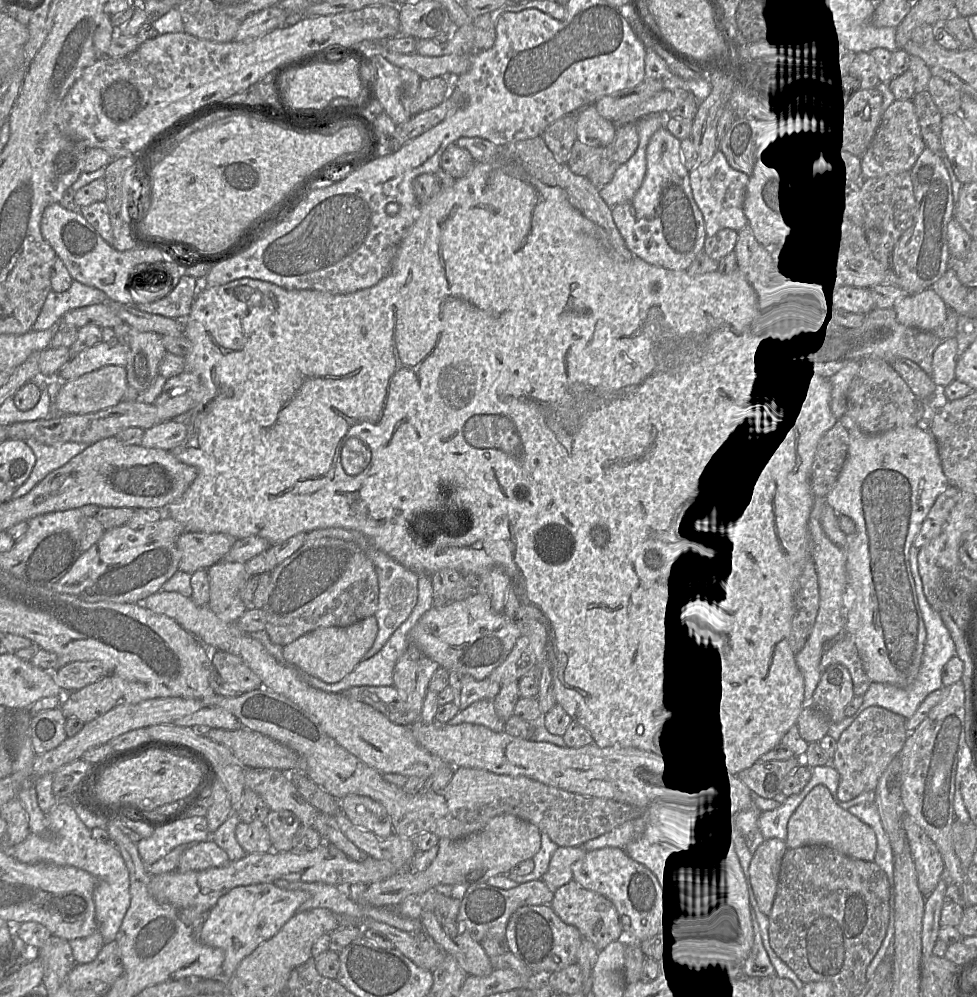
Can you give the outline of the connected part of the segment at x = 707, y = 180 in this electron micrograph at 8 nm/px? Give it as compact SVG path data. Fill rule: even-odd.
M721 149L715 152L710 161L690 170L693 196L703 214L707 236L712 236L723 228L732 228L739 232L748 223L744 213L748 181L749 175L732 167Z

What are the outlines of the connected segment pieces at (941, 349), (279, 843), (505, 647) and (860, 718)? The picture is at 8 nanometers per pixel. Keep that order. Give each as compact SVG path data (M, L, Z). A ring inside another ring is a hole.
M955 338L940 344L933 354L932 381L943 388L955 380L955 369L958 360L958 346Z
M287 810L269 811L265 825L273 851L292 851L293 837L301 825L292 812Z
M475 593L444 606L432 606L410 630L407 640L439 667L480 681L503 663L520 635L504 613L492 609L486 595Z
M879 706L864 709L841 733L830 764L839 774L837 797L847 802L863 792L876 789L878 781L889 763L902 749L907 739L906 719Z

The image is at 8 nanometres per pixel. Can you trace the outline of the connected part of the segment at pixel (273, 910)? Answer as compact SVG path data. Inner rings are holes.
M260 883L239 886L219 898L205 916L201 930L201 941L225 952L222 976L230 980L240 962L251 954L261 943L272 938L297 912L300 905L308 900L302 890L284 890L275 883Z

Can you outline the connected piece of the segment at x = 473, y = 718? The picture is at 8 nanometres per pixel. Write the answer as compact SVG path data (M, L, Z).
M489 699L472 703L466 709L460 710L454 718L447 722L450 725L461 723L482 725L495 732L504 731L504 722L496 714L494 701Z

